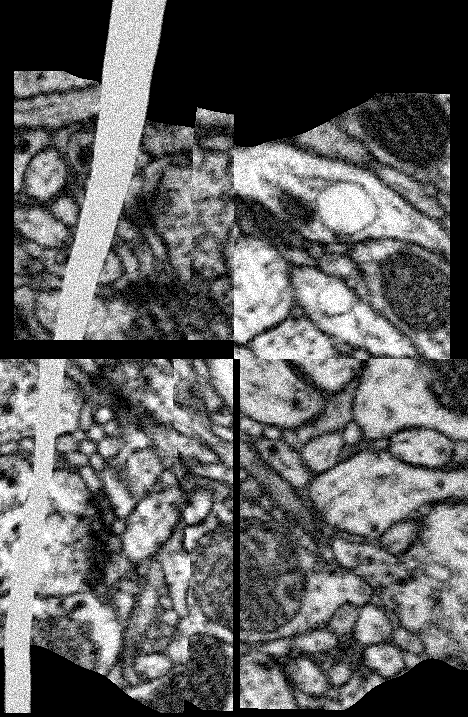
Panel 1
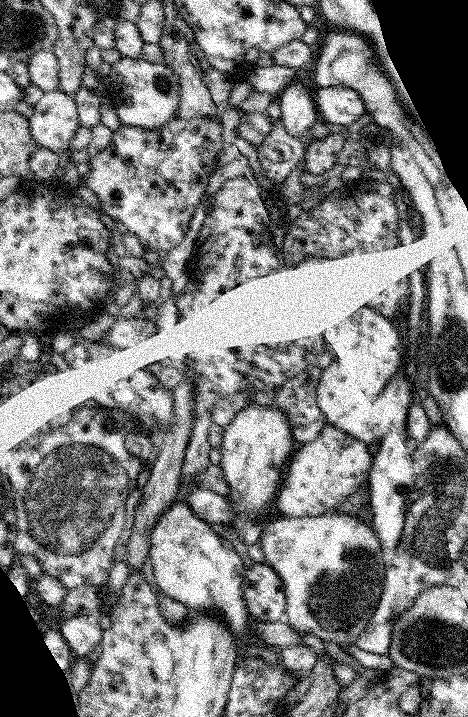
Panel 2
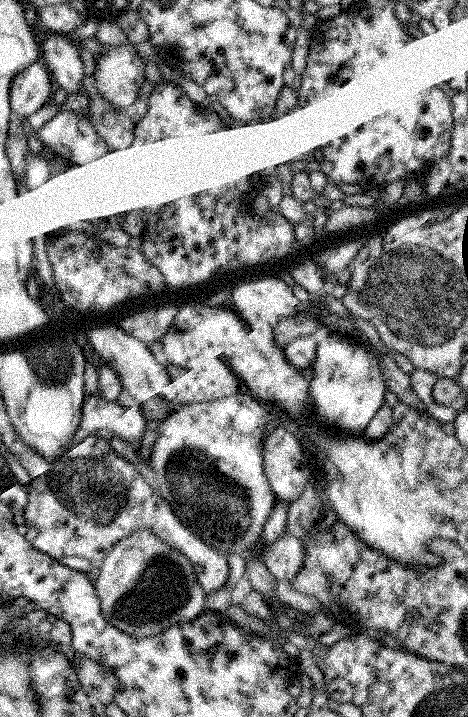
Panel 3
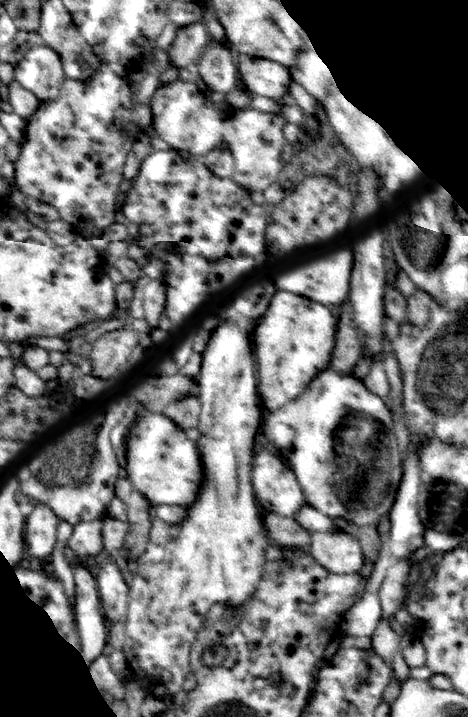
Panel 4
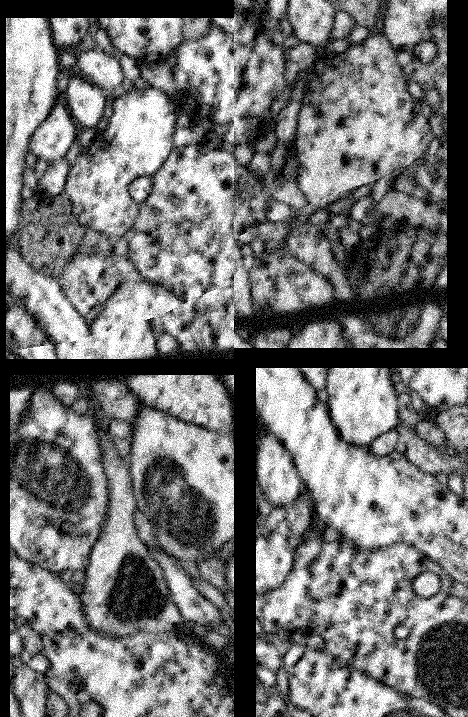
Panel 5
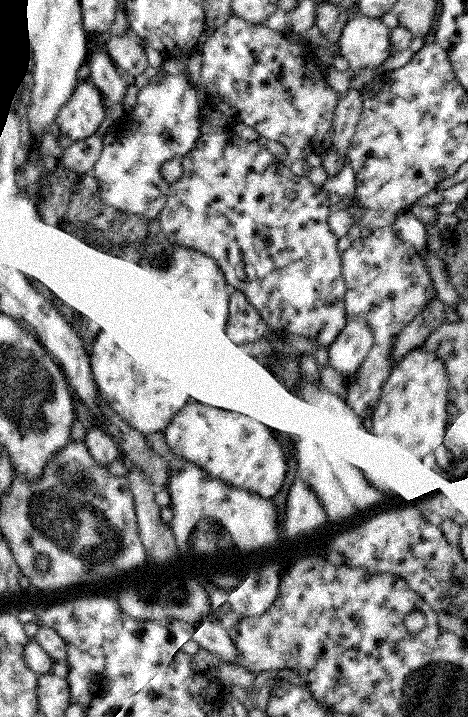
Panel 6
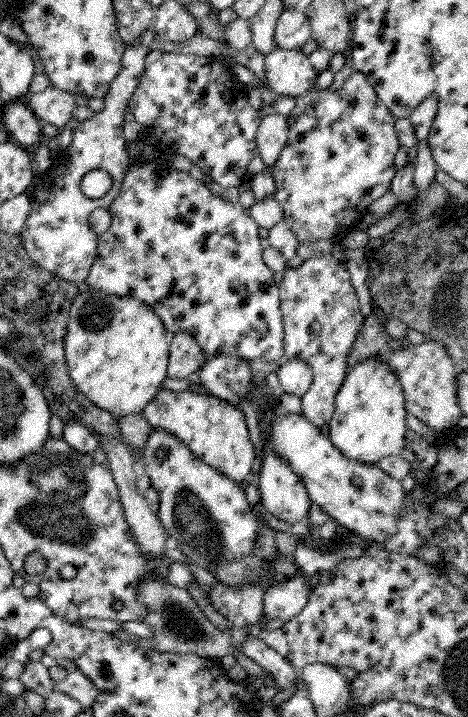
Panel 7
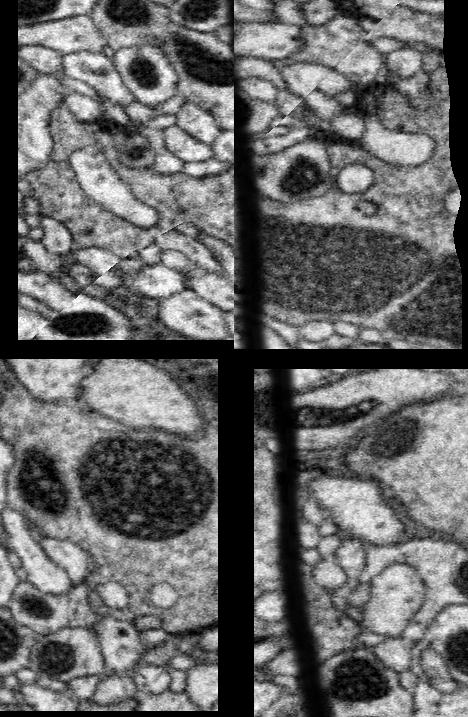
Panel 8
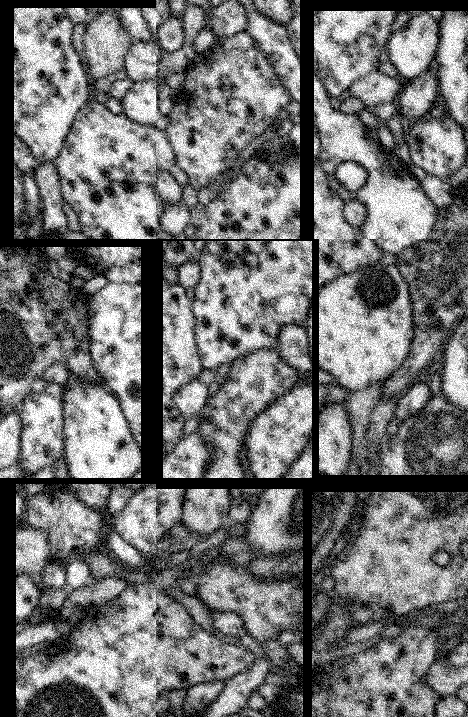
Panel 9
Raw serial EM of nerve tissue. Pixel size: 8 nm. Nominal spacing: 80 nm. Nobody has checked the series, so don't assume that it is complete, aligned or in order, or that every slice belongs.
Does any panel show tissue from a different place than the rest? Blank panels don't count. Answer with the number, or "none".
8

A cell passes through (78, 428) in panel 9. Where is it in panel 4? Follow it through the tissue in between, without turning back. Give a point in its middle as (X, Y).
(163, 464)

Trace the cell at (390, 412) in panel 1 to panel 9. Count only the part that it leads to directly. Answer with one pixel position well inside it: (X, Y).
(291, 511)

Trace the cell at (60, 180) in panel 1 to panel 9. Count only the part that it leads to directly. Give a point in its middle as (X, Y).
(438, 146)

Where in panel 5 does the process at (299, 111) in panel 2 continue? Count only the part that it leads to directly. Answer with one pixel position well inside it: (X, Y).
(86, 102)

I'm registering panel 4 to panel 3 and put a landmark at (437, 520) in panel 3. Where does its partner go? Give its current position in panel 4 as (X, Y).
(195, 625)

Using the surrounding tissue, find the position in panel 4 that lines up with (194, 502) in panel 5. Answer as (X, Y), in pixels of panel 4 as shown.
(347, 459)

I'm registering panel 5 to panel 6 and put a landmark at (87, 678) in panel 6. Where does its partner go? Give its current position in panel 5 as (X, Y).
(66, 674)

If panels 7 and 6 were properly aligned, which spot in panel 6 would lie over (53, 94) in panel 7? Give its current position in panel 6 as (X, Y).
(130, 43)

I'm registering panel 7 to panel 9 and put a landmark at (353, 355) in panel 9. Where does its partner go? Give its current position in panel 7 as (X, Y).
(128, 374)

